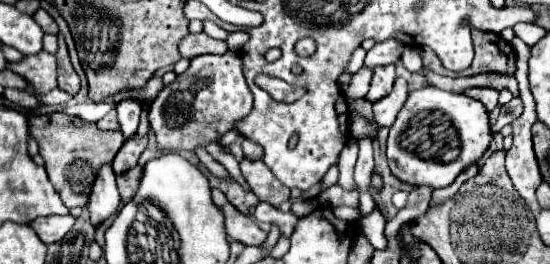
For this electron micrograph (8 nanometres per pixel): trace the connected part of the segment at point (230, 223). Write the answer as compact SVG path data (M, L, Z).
M213 190L213 204L219 206L219 210L225 216L225 232L231 240L241 242L245 246L261 246L267 238L267 234L245 214L241 214L235 206L229 204L225 194L221 190Z

